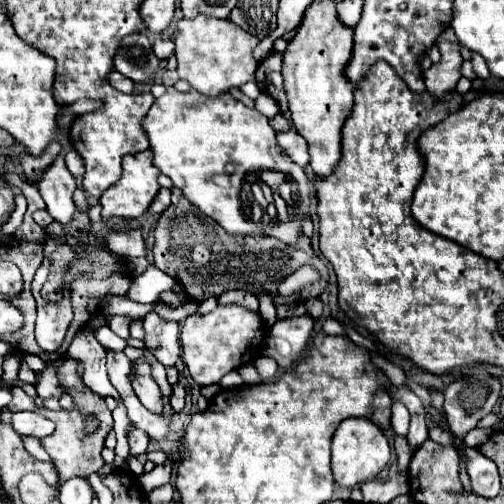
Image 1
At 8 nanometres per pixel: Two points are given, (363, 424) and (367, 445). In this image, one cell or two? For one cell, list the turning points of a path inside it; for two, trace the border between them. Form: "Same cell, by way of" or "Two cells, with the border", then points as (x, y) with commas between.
Same cell, by way of (366, 436)

